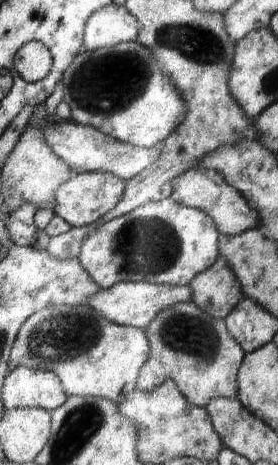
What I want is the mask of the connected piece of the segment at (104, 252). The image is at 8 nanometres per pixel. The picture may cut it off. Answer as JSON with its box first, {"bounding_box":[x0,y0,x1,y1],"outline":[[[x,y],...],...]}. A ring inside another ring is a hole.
{"bounding_box":[77,198,220,289],"outline":[[[166,198],[101,223],[84,241],[77,259],[93,281],[105,289],[123,281],[187,286],[220,258],[219,235],[203,210]]]}

